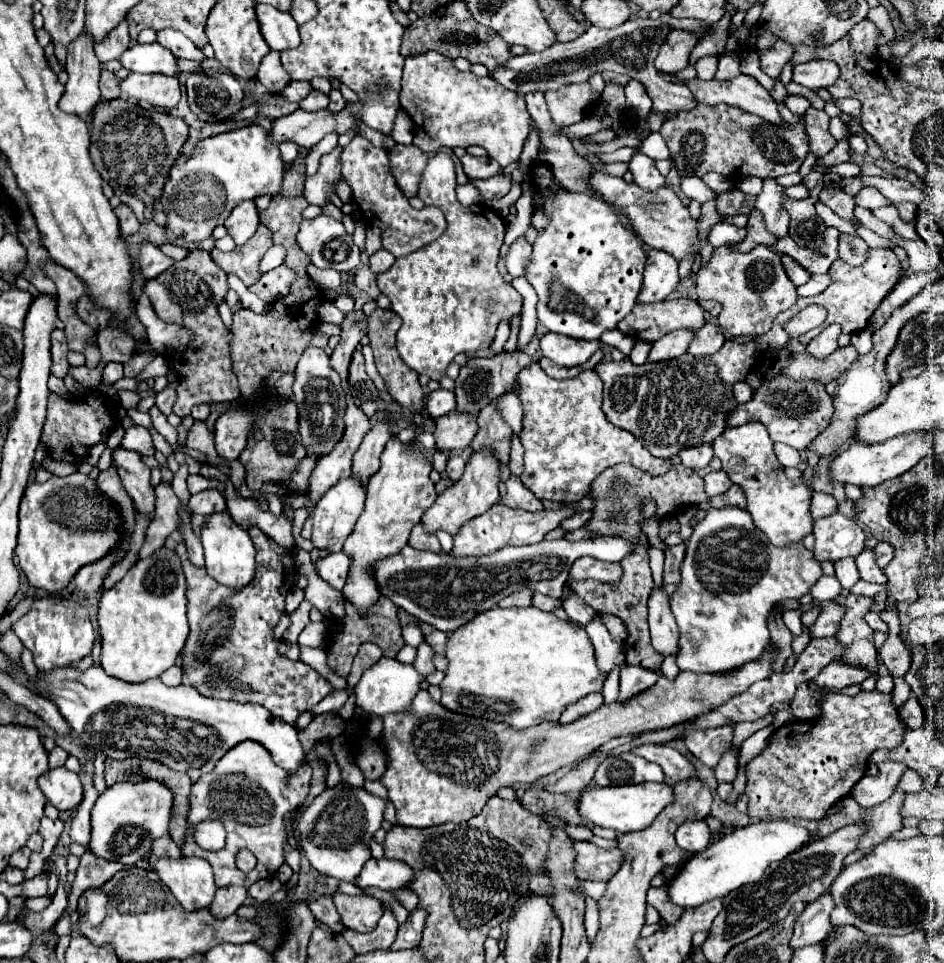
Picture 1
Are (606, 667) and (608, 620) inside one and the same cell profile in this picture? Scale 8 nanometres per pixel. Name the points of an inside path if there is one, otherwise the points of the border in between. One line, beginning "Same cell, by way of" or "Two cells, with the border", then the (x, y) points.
Two cells, with the border (600, 615), (602, 624), (604, 624), (604, 626), (608, 629), (610, 636), (616, 642), (618, 642), (618, 644), (624, 644)

